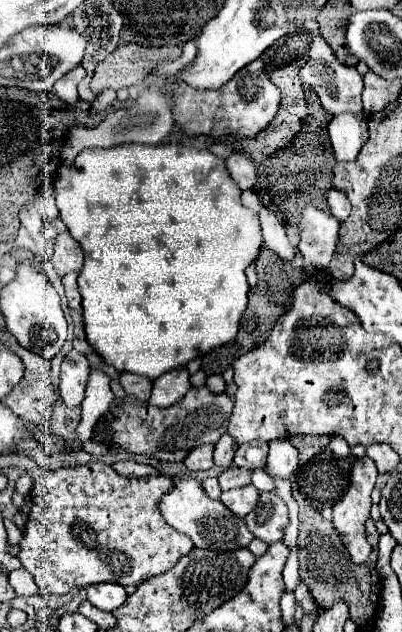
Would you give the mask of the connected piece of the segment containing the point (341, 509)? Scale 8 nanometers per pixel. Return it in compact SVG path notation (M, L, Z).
M369 457L357 459L353 463L353 467L351 467L351 483L349 483L347 493L333 507L333 523L335 523L335 529L341 533L343 543L349 549L349 553L351 553L351 557L353 557L355 563L363 563L369 557L369 551L371 551L371 545L365 539L365 527L363 525L369 519L371 491L375 487L375 481L377 481L377 467L375 467L375 463Z

